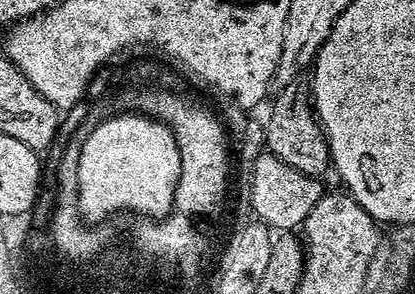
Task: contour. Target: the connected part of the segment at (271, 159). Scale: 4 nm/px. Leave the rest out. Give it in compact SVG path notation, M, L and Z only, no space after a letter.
M259 153L248 188L250 207L254 210L253 218L278 233L290 233L301 228L312 205L316 205L316 201L320 201L320 197L324 194L322 182L321 178L292 169L292 165L280 161L275 155Z

